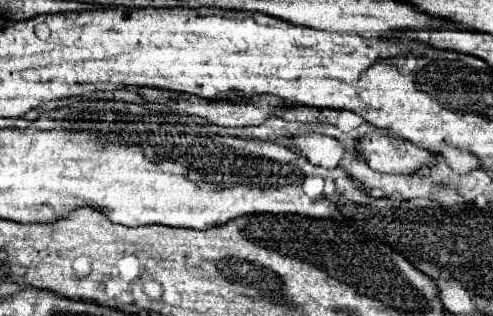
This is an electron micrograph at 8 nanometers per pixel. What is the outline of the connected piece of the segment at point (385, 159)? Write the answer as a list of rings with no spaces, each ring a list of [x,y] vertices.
[[[366,133],[360,137],[360,143],[360,151],[374,171],[404,175],[416,173],[422,167],[432,167],[436,163],[436,153],[390,135]]]

